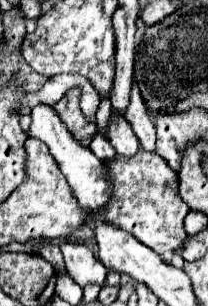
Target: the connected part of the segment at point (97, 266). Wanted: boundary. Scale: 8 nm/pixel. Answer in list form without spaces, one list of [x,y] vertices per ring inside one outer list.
[[[61,243],[61,251],[65,257],[65,269],[73,281],[77,281],[77,285],[105,285],[107,269],[83,243]]]

